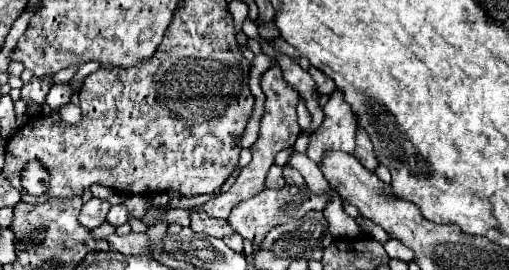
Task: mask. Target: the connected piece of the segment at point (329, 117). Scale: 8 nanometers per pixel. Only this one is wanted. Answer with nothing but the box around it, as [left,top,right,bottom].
[308,91,358,163]

